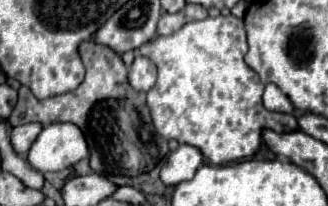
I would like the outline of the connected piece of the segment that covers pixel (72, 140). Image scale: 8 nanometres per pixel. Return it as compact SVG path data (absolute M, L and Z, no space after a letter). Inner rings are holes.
M49 124L33 142L27 162L39 172L55 172L71 168L87 156L87 140L75 124Z

